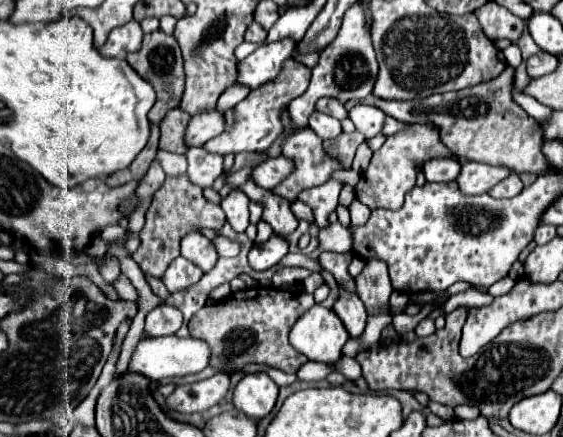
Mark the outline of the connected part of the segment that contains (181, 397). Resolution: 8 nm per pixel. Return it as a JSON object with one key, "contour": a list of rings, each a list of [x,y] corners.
{"contour":[[[215,375],[205,381],[179,385],[175,393],[167,397],[167,405],[179,413],[205,411],[217,405],[227,395],[229,387],[231,387],[229,375]]]}

